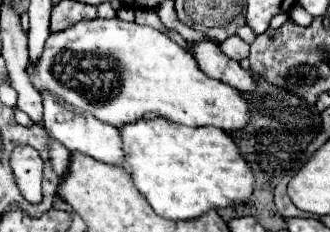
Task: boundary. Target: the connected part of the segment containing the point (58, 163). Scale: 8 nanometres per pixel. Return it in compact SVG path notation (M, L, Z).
M50 139L50 161L52 161L54 171L56 171L60 177L62 177L62 175L66 173L66 169L68 169L68 159L70 159L70 151L68 151L64 145L60 145L58 141Z

